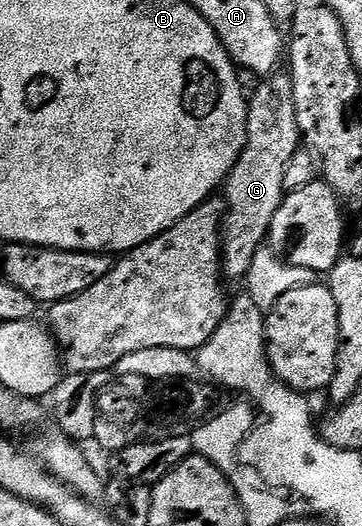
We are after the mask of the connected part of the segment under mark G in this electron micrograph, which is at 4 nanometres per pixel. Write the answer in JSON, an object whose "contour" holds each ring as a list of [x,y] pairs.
{"contour":[[[274,74],[267,82],[261,82],[257,93],[252,93],[247,122],[245,149],[237,164],[229,171],[223,193],[223,272],[226,277],[248,277],[255,254],[266,243],[269,227],[285,199],[285,175],[287,166],[295,158],[303,141],[295,114],[292,75]]]}

